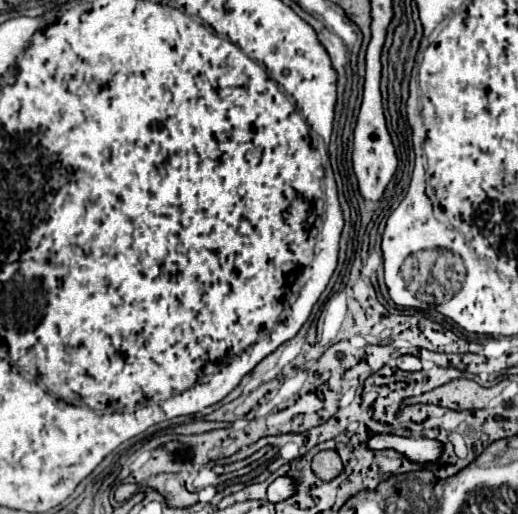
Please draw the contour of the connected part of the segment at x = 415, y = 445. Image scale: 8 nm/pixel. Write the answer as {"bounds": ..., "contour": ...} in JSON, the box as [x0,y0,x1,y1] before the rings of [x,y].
{"bounds":[368,434,444,464],"contour":[[[390,434],[372,436],[368,440],[368,446],[372,450],[392,448],[392,450],[400,452],[402,456],[406,456],[410,462],[416,462],[416,464],[432,464],[444,452],[442,442],[438,442],[438,440],[430,440],[430,438],[402,438],[402,436],[390,436]]]}

